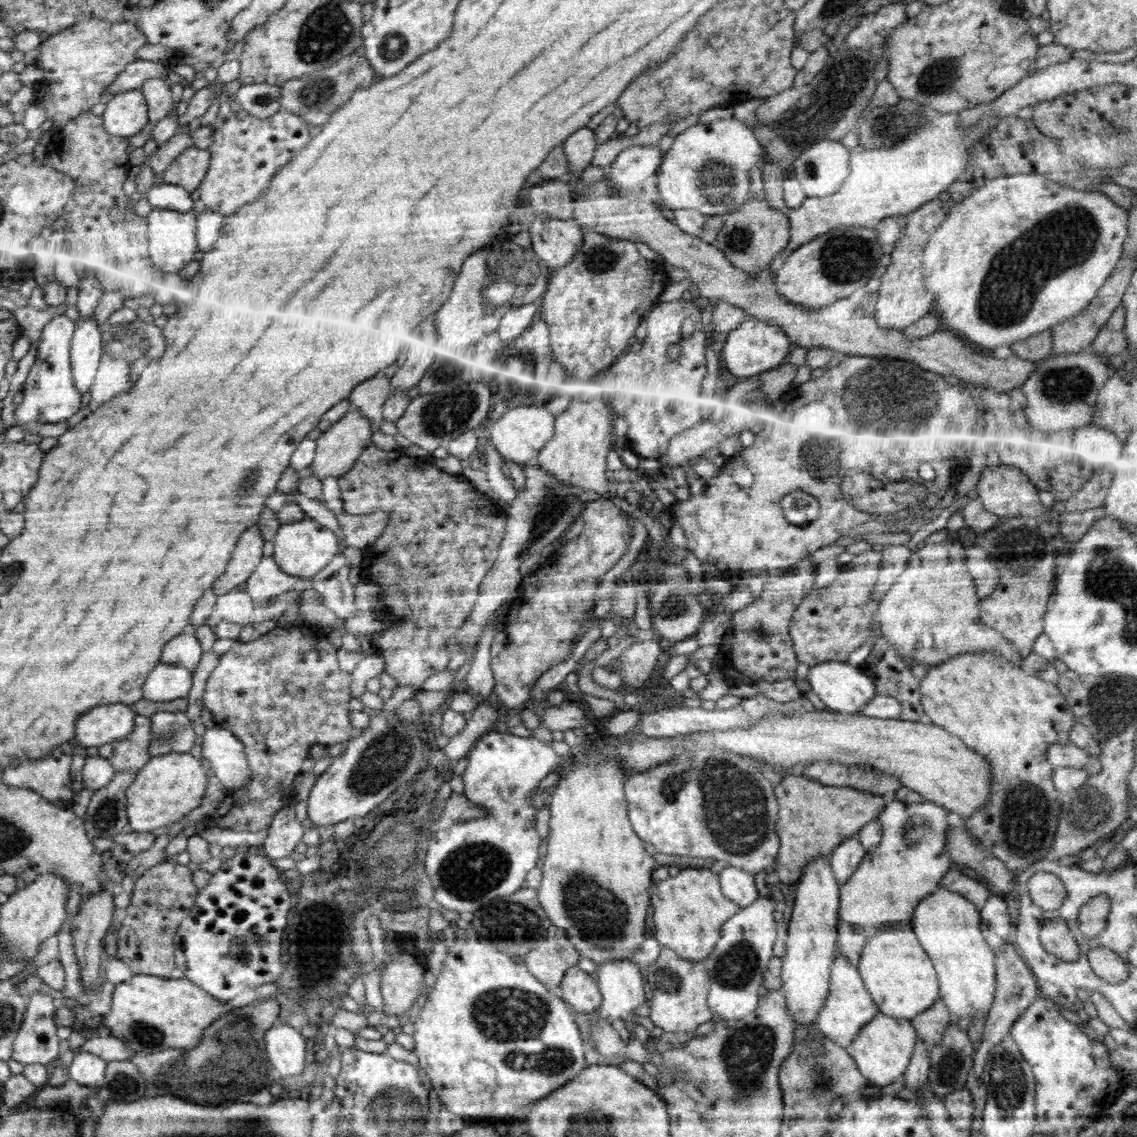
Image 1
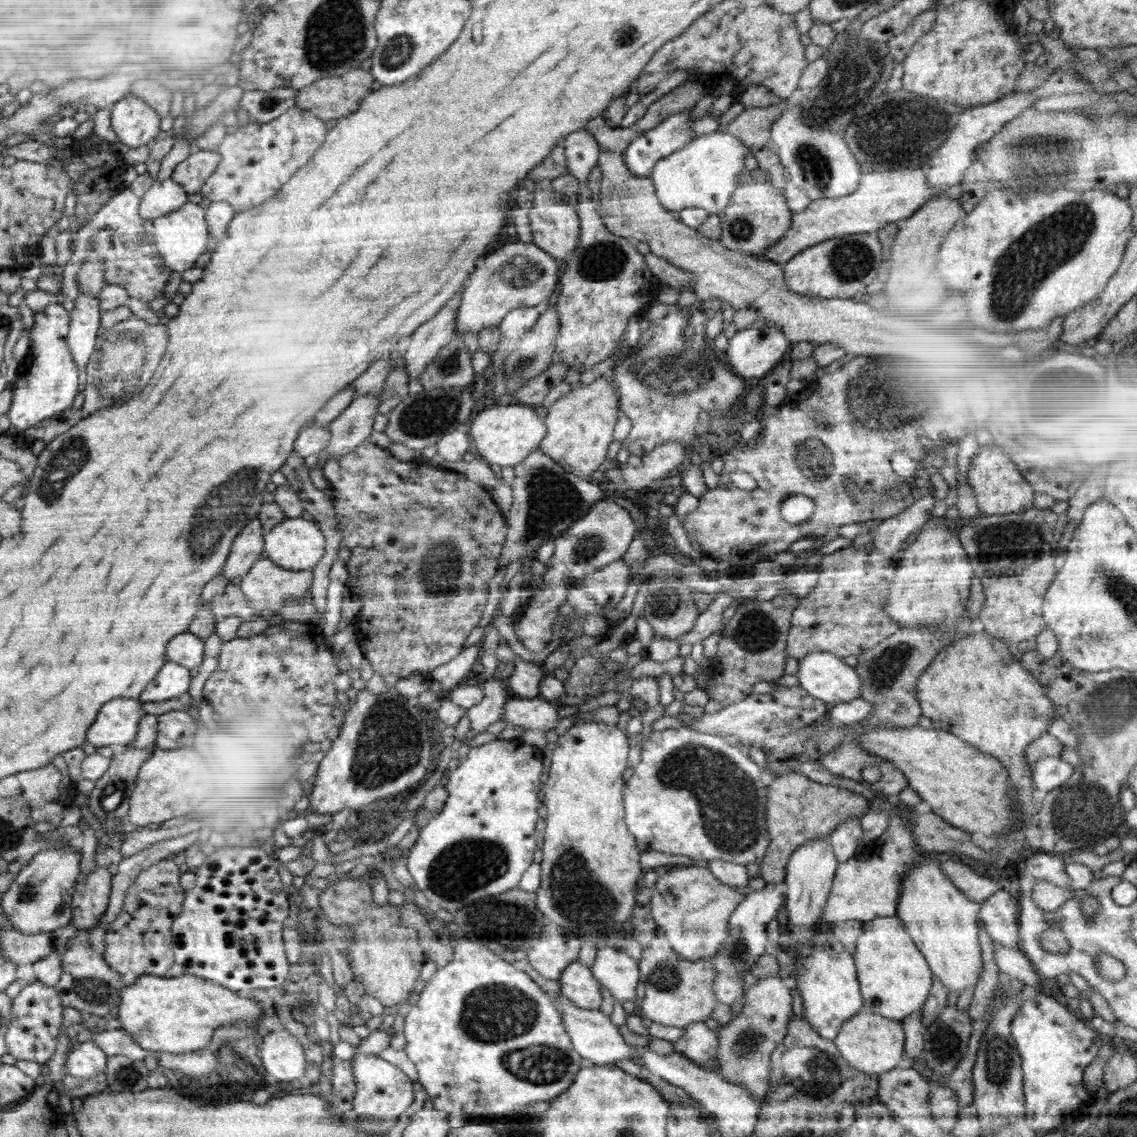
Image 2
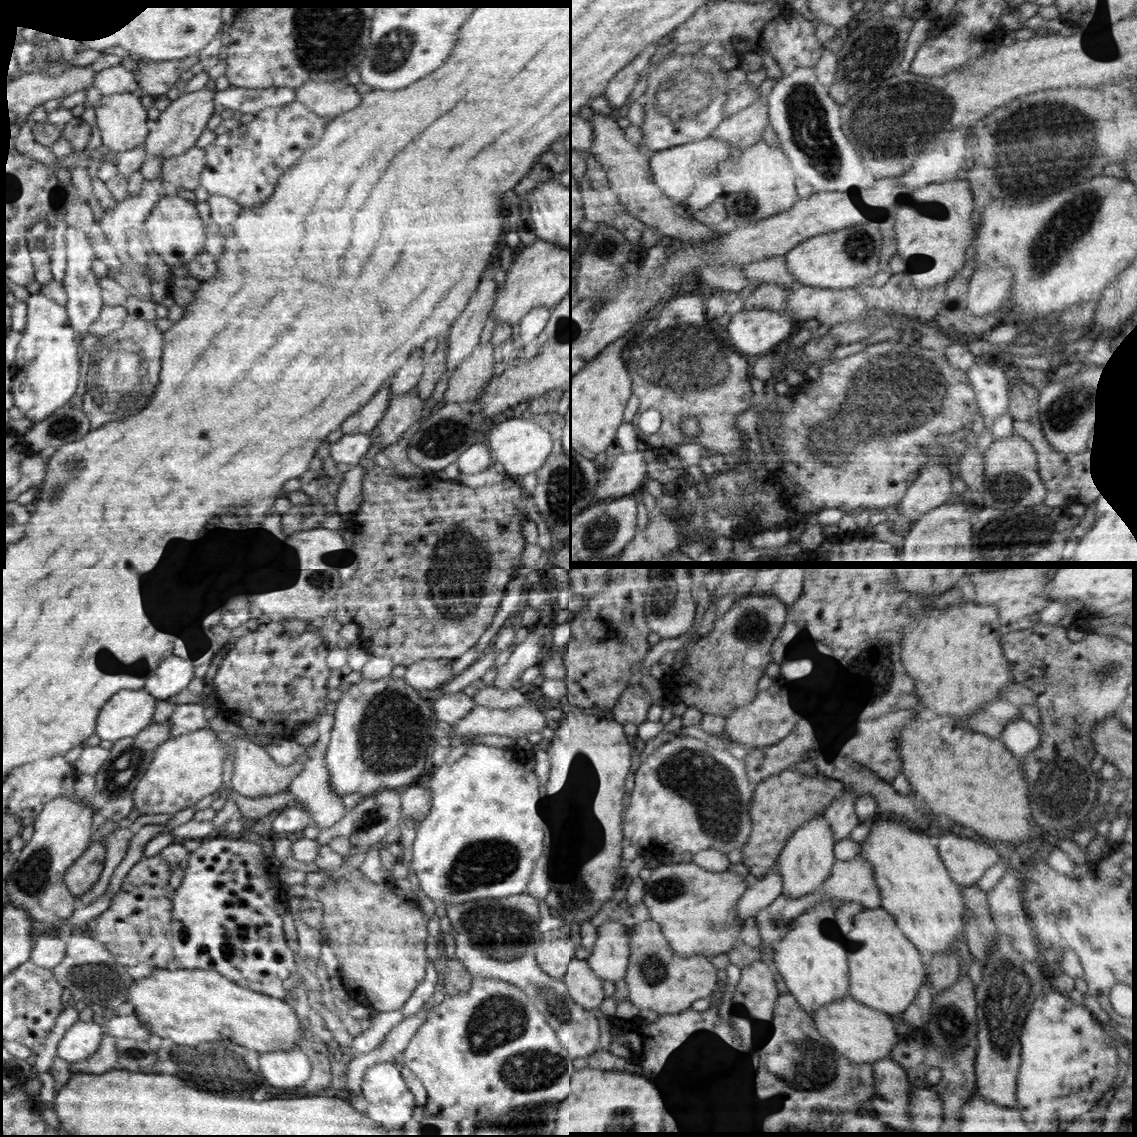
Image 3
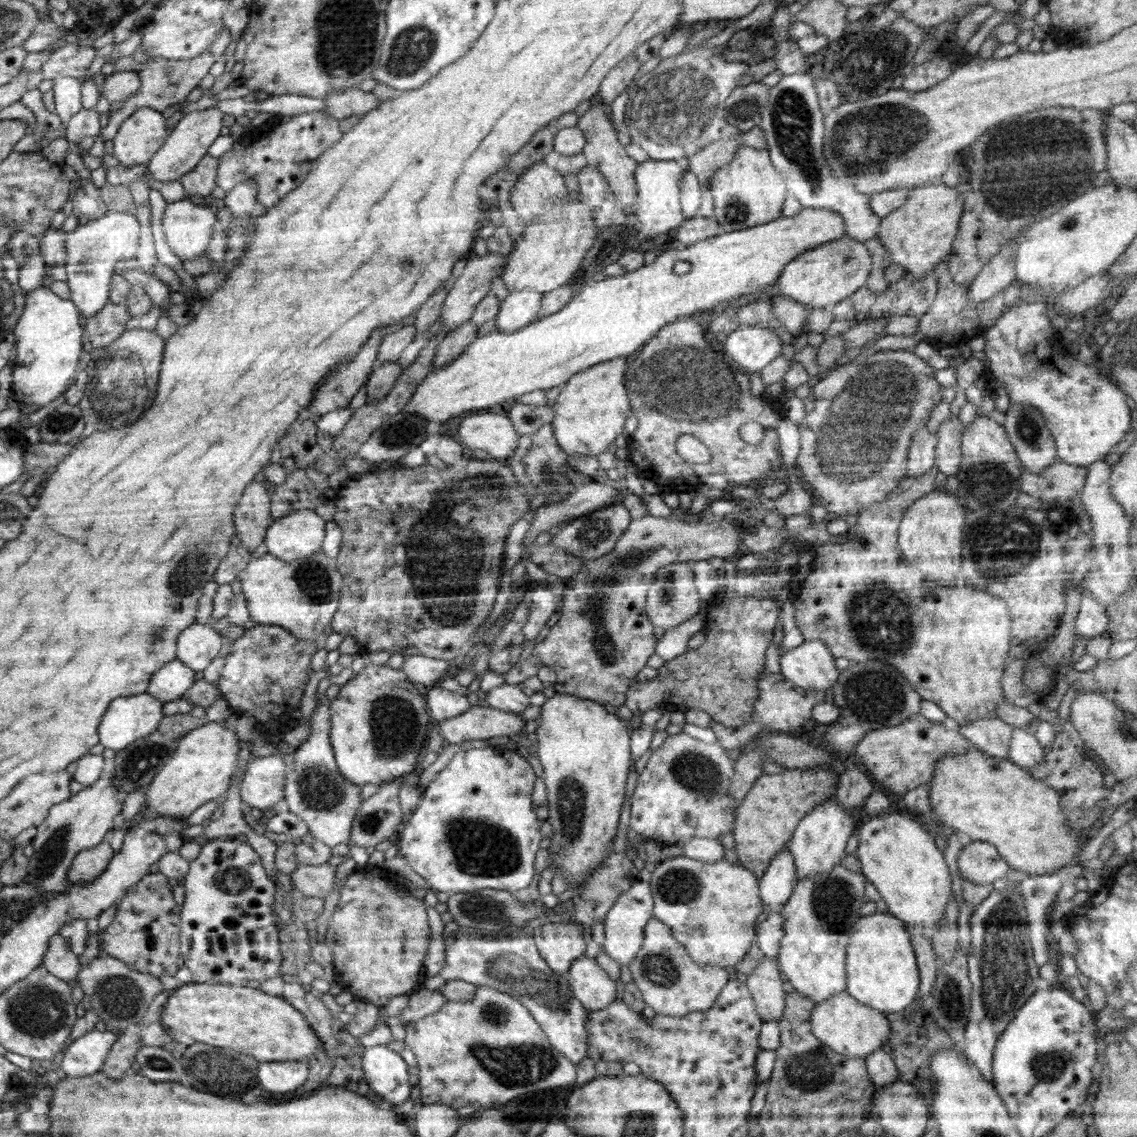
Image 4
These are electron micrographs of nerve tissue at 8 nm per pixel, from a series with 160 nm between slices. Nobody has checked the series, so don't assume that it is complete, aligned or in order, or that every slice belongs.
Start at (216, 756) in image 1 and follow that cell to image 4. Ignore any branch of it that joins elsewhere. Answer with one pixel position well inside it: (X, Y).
(264, 785)

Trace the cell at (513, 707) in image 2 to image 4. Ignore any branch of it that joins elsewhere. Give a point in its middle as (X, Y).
(480, 723)

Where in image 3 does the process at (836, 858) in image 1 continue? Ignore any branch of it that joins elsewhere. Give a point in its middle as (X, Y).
(842, 814)

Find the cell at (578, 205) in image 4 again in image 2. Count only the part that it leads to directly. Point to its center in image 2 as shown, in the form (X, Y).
(522, 275)

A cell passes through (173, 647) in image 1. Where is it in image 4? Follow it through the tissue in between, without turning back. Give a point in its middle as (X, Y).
(198, 646)

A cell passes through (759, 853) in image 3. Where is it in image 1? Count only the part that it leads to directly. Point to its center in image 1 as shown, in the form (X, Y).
(813, 819)

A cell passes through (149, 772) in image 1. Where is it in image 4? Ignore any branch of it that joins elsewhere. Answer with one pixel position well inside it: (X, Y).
(201, 770)

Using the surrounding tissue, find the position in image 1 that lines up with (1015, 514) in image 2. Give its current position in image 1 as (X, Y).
(1020, 515)

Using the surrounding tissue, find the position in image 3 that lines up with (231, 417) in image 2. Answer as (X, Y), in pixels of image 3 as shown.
(245, 428)

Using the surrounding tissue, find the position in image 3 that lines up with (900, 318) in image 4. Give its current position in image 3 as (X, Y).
(914, 311)

